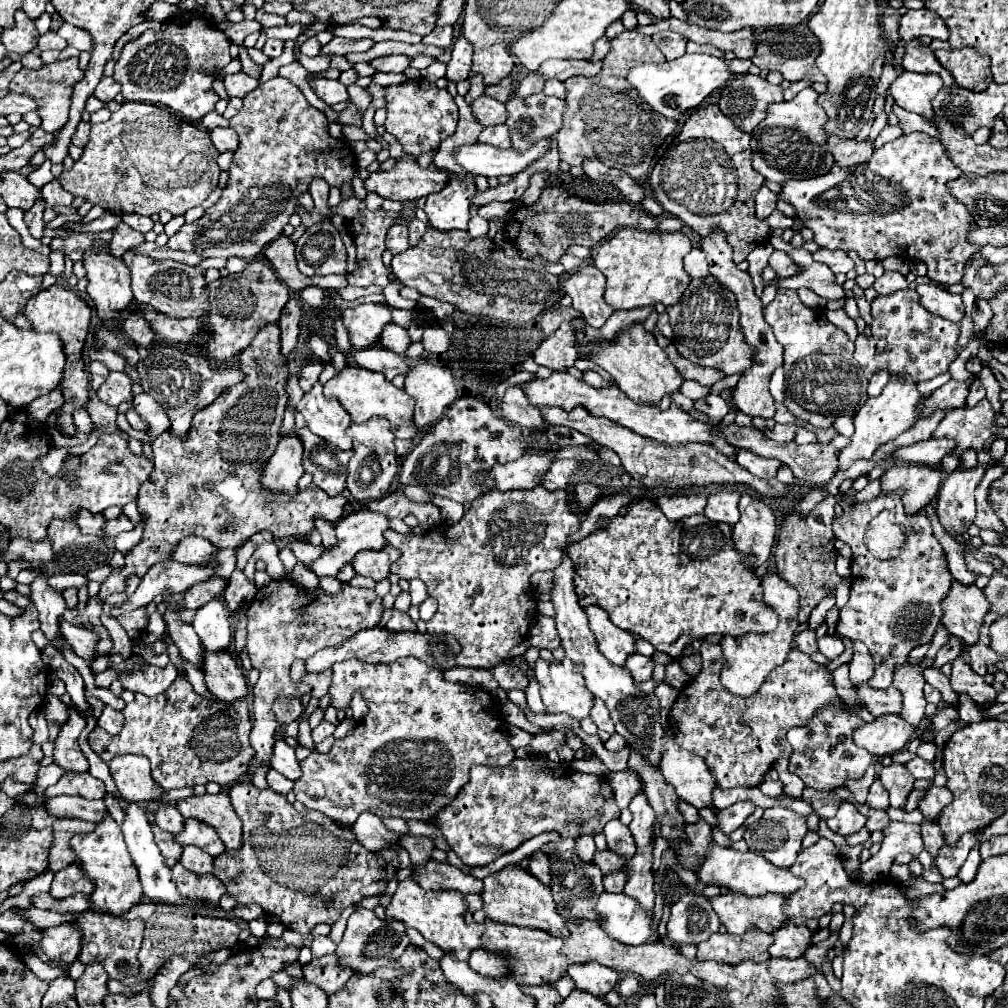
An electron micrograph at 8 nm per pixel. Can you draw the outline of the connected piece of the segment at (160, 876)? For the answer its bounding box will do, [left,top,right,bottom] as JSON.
[123,804,223,916]

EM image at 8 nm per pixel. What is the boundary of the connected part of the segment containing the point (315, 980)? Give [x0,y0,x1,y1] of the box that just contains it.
[301,956,353,994]

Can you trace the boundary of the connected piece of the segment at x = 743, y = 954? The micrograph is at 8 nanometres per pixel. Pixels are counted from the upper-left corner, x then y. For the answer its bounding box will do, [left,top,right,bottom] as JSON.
[697,930,771,965]

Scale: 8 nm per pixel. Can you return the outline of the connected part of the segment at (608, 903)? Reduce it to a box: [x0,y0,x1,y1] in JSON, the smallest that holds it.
[595,892,653,946]

